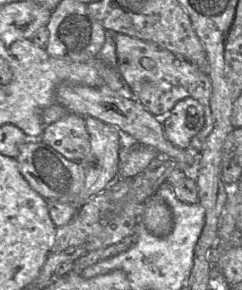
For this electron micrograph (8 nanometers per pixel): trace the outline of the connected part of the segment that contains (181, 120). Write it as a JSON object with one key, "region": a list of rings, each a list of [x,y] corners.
{"region":[[[186,98],[160,118],[166,138],[181,149],[188,149],[191,139],[204,125],[204,110],[198,101]]]}

